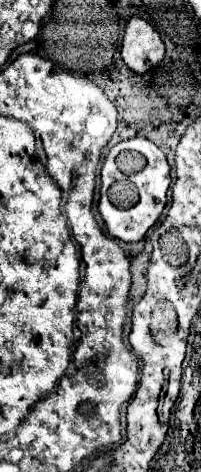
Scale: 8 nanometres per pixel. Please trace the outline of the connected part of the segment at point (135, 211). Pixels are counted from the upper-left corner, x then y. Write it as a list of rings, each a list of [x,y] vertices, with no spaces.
[[[134,137],[110,149],[100,175],[102,187],[98,211],[106,223],[108,233],[124,243],[142,241],[148,229],[160,219],[166,205],[166,191],[170,187],[170,165],[166,155],[152,141]]]

